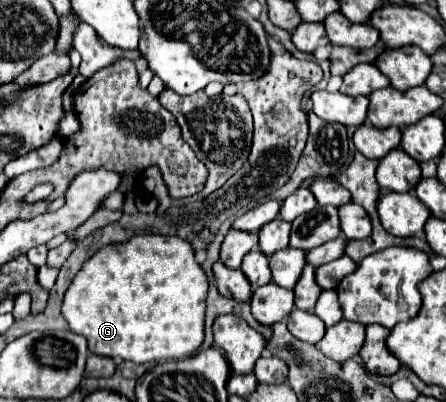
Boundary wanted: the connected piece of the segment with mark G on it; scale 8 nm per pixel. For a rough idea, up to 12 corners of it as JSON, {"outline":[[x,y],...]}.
{"outline":[[189,241],[97,251],[61,311],[91,353],[185,359],[205,337]]}

